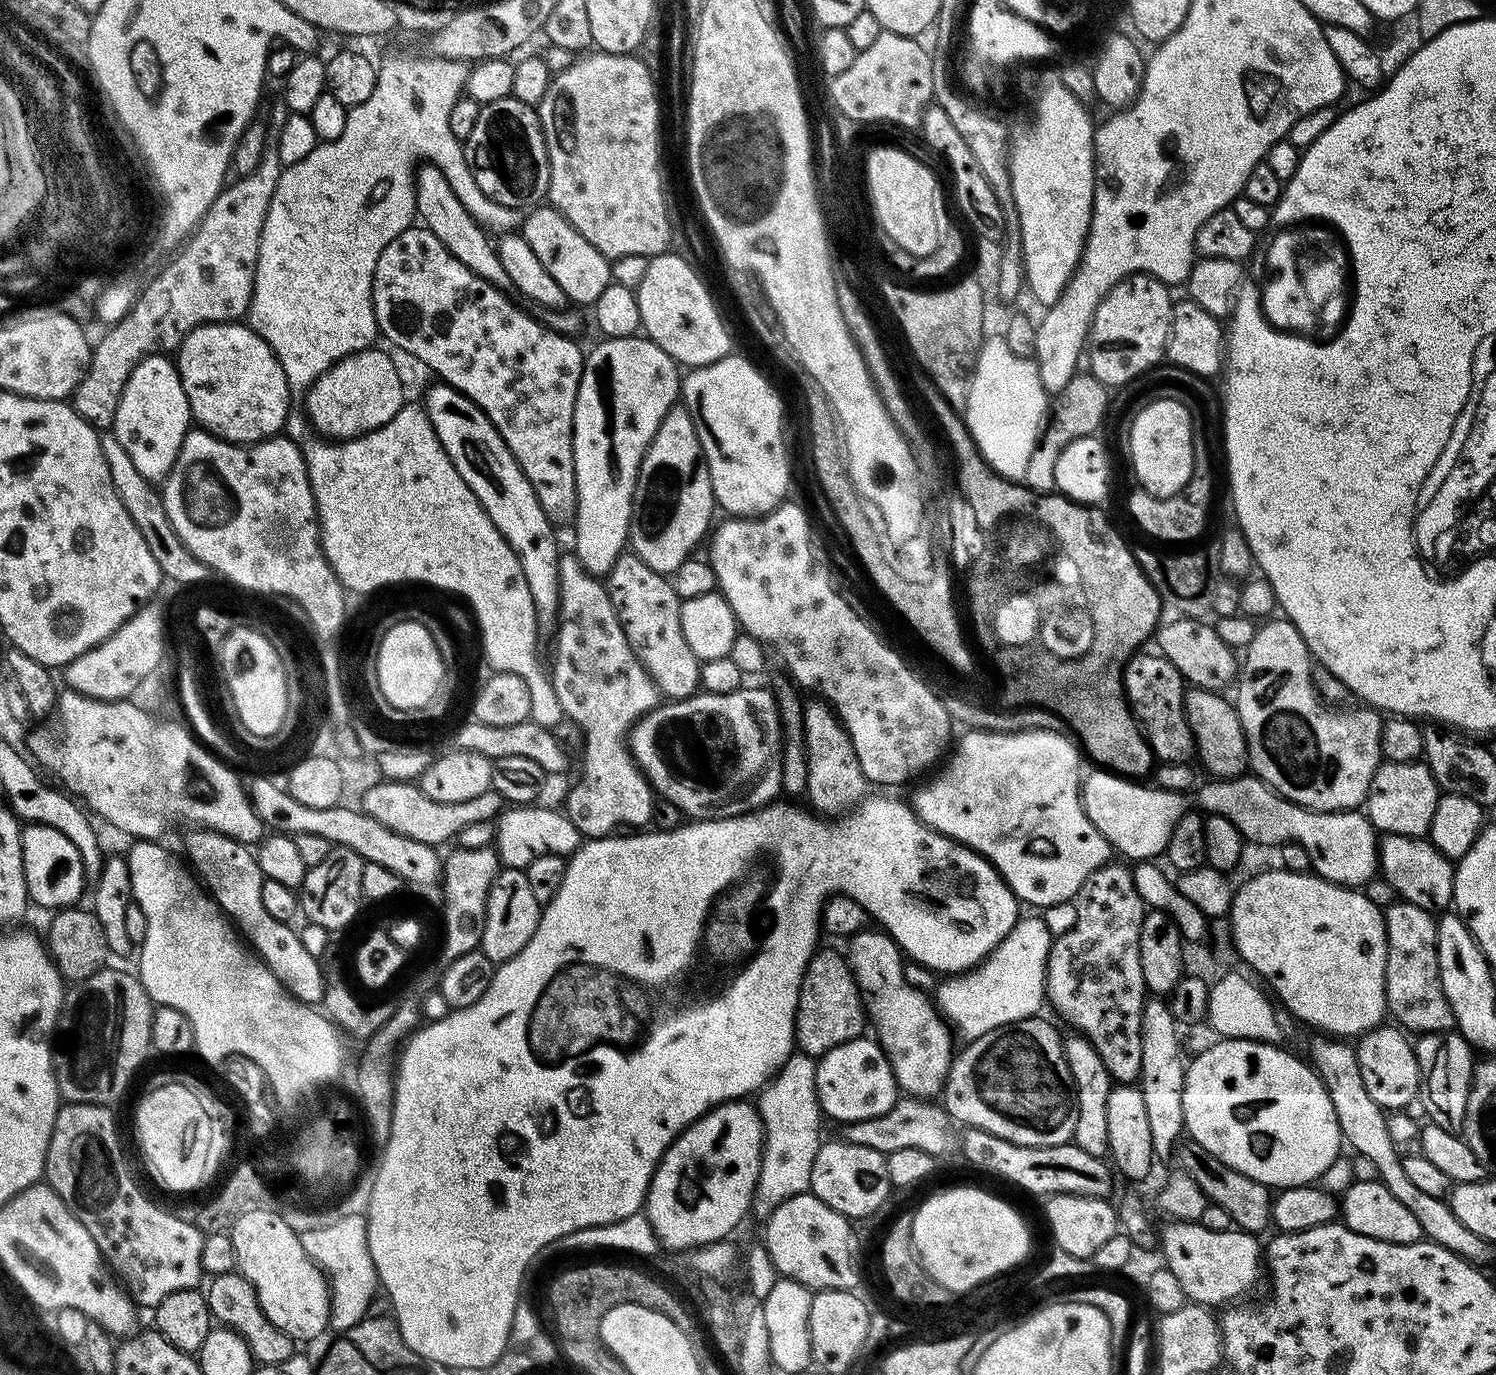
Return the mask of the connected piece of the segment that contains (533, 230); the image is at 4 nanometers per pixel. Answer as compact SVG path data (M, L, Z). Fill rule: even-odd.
M537 206L527 213L522 220L522 235L525 242L534 250L538 262L546 266L546 274L562 286L569 301L573 305L584 304L591 306L606 290L612 279L612 265L607 256L603 256L597 248L590 246L574 226L564 217L557 208L551 206Z

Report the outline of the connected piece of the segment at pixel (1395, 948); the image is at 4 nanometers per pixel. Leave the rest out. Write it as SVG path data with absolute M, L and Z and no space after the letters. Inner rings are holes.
M1397 899L1395 904L1383 909L1383 913L1386 942L1388 943L1384 989L1386 990L1386 1002L1388 1003L1388 1012L1391 1019L1401 1029L1407 1030L1412 1034L1453 1031L1456 1028L1454 1010L1450 1010L1450 1002L1442 990L1442 978L1440 977L1440 967L1438 966L1437 917L1433 913L1422 910L1422 906L1414 906L1409 900L1402 899Z

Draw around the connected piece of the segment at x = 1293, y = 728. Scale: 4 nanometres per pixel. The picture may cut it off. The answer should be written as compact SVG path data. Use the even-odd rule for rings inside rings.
M1287 618L1276 619L1269 619L1257 627L1254 638L1243 649L1238 679L1234 684L1234 707L1244 732L1247 763L1255 775L1270 785L1273 792L1280 793L1303 808L1314 812L1359 809L1367 801L1370 782L1382 763L1381 713L1376 710L1337 710L1325 704L1316 695L1316 687L1312 684L1314 657L1308 651L1302 634L1298 634Z

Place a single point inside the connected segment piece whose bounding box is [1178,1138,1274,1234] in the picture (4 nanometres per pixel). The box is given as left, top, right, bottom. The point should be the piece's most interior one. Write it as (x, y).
(1249, 1202)

